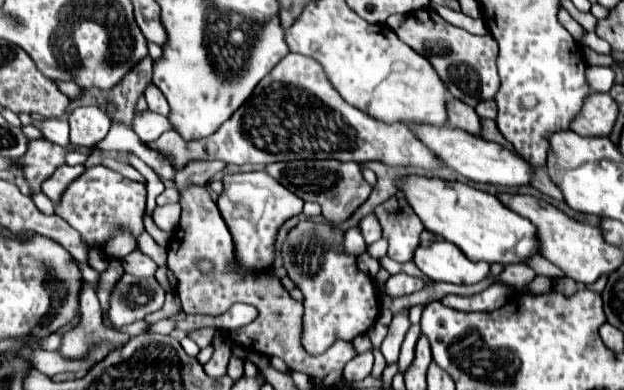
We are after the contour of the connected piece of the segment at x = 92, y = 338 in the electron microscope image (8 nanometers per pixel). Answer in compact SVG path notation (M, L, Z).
M84 282L84 292L80 294L80 316L82 316L80 324L64 334L64 342L60 346L62 356L74 360L82 358L94 344L102 340L110 340L114 344L128 340L128 334L114 332L102 326L102 310L98 304L98 296L86 282Z

